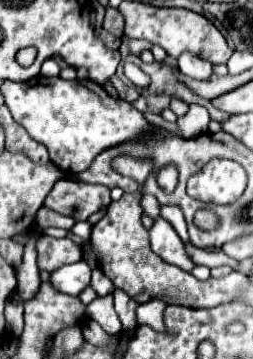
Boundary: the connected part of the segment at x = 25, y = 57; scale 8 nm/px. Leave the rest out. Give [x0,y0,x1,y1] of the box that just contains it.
[16,47,37,67]

